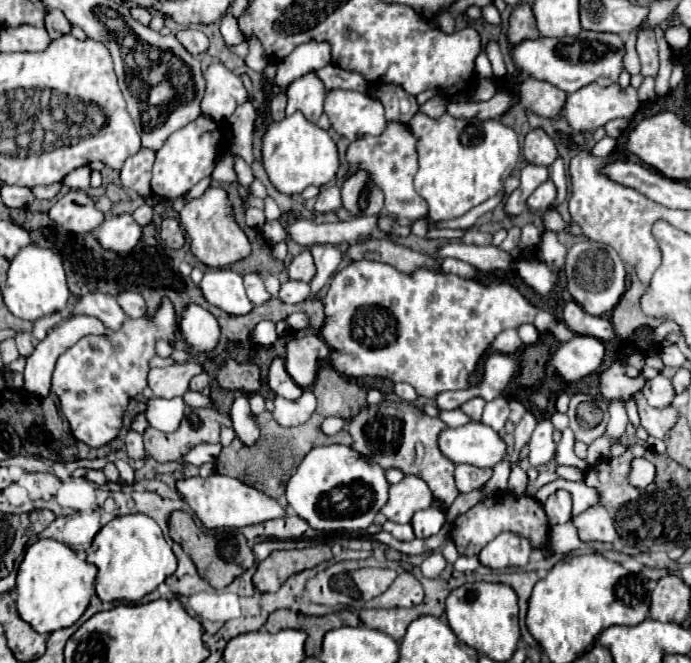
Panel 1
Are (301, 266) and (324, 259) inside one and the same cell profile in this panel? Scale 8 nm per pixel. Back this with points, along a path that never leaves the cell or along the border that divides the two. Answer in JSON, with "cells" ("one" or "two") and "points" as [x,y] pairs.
{"cells":"two","points":[[308,248],[311,251],[311,254],[313,255],[315,266],[317,269],[317,273],[316,275],[314,275],[314,278],[311,280],[310,283]]}

